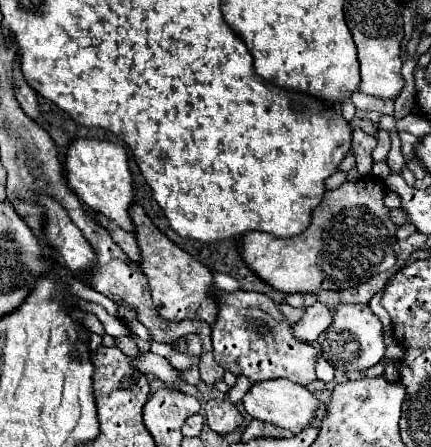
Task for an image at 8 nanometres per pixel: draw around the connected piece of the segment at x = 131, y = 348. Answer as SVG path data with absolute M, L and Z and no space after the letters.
M130 336L115 337L117 347L128 357L134 358L139 355L138 347Z

